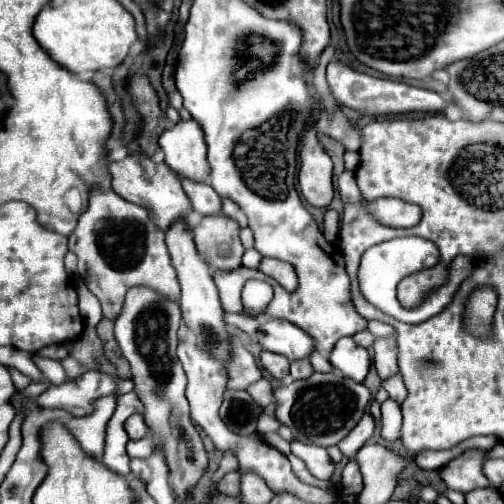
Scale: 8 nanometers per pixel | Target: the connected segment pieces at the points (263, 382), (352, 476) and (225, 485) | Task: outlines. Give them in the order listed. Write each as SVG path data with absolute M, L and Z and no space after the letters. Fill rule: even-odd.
M260 379L260 381L256 381L254 385L250 385L250 389L246 389L252 397L254 397L254 401L258 403L258 405L262 405L262 407L268 407L270 403L272 403L272 385L270 385L270 381L268 379Z
M350 459L350 463L344 467L342 485L344 485L344 493L352 493L352 495L358 495L362 491L362 487L364 487L358 463L354 459Z
M238 471L228 473L228 475L220 481L218 491L220 491L220 493L224 493L224 495L240 497L240 473L238 473Z

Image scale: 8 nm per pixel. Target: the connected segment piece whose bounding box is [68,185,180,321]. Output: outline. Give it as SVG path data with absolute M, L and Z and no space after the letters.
M110 185L90 193L90 205L80 215L78 227L68 239L68 249L76 253L80 277L84 277L88 289L100 299L102 313L110 321L118 319L126 291L132 287L148 287L166 299L180 295L176 271L166 251L164 231L152 223L146 209L116 197Z

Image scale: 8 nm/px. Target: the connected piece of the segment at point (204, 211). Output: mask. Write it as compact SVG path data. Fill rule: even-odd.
M182 179L182 187L196 213L200 213L200 215L218 215L220 213L220 197L208 183L196 183L190 179Z

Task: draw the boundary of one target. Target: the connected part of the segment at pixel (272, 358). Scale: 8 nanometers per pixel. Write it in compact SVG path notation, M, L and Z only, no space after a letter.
M262 351L260 361L262 361L262 367L266 371L270 371L276 379L286 379L288 377L290 361L284 359L282 355L276 355L276 353L270 353L270 351Z

